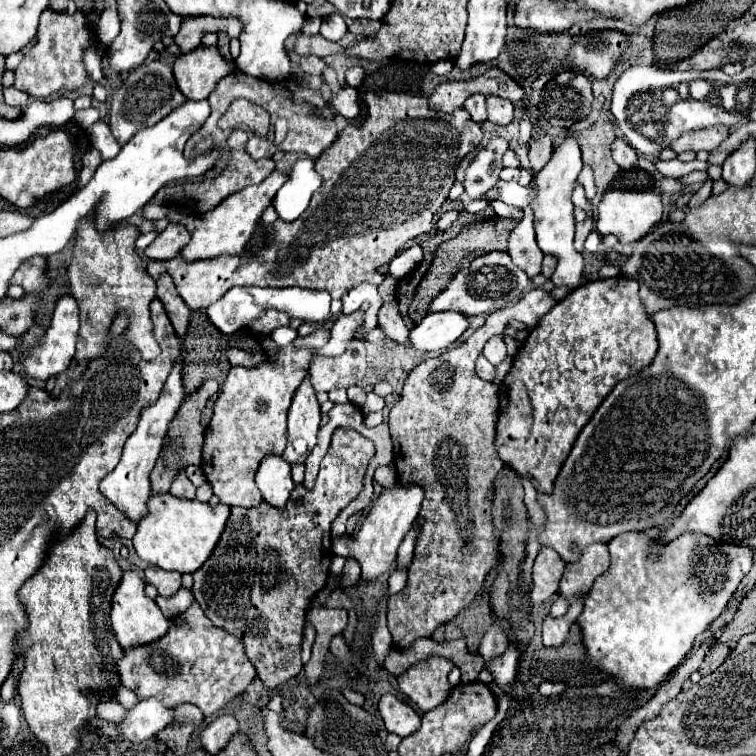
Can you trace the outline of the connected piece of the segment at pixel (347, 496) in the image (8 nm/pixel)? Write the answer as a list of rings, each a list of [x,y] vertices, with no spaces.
[[[339,428],[333,434],[333,440],[325,458],[321,462],[321,470],[313,488],[305,488],[303,484],[295,484],[287,506],[277,510],[275,506],[261,502],[257,508],[241,508],[233,506],[223,536],[213,550],[213,556],[207,558],[207,564],[193,574],[193,596],[201,604],[203,612],[211,622],[229,634],[237,636],[245,646],[245,656],[257,670],[257,676],[263,680],[267,690],[277,690],[287,680],[297,678],[303,670],[301,662],[301,636],[303,636],[303,620],[305,610],[309,608],[311,598],[327,584],[329,564],[333,558],[331,552],[331,532],[329,526],[337,518],[343,506],[347,506],[363,488],[363,474],[367,470],[367,462],[375,454],[373,444],[363,438],[355,430]]]

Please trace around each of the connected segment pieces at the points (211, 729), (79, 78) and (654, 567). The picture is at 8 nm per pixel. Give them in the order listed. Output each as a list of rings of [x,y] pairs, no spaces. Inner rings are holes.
[[[231,712],[219,714],[203,732],[201,744],[209,754],[217,754],[221,748],[227,746],[229,738],[239,730],[239,724]]]
[[[45,10],[41,14],[39,32],[35,44],[25,50],[25,58],[15,70],[15,88],[29,92],[33,98],[47,98],[59,90],[75,90],[87,82],[87,70],[83,66],[81,54],[75,54],[75,46],[83,38],[83,12],[67,16],[63,12]]]
[[[625,532],[609,542],[609,552],[609,570],[595,580],[577,624],[581,626],[587,660],[593,662],[599,672],[607,672],[619,686],[637,690],[657,688],[679,666],[697,636],[725,610],[741,578],[753,564],[753,550],[749,546],[715,542],[695,532],[687,532],[663,546],[647,534]]]

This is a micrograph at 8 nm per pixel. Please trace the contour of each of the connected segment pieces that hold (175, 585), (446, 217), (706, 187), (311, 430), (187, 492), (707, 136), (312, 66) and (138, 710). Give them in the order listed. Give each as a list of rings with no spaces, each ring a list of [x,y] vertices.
[[[155,566],[145,568],[145,582],[153,584],[159,590],[159,596],[171,596],[181,588],[179,572],[163,572]]]
[[[455,210],[445,212],[445,214],[439,218],[439,222],[437,222],[437,234],[443,234],[443,232],[457,220],[457,216],[459,216],[459,212],[455,212]]]
[[[707,178],[707,180],[701,184],[701,188],[695,192],[695,196],[691,198],[689,206],[699,206],[707,196],[711,196],[711,188],[713,188],[713,180],[711,180],[711,178]]]
[[[309,374],[297,388],[291,408],[289,408],[289,430],[287,430],[287,448],[283,458],[291,464],[305,462],[307,454],[317,444],[317,430],[319,430],[319,402],[315,398],[315,390],[311,388]]]
[[[185,470],[179,472],[179,476],[175,476],[169,492],[175,494],[175,496],[183,496],[183,498],[195,498],[195,486],[193,486],[193,482],[187,478]]]
[[[711,126],[711,128],[699,128],[699,130],[691,130],[691,132],[683,132],[677,140],[671,142],[671,150],[685,152],[685,150],[707,150],[711,152],[713,148],[717,148],[725,138],[729,136],[729,128],[727,126]]]
[[[289,50],[289,56],[291,56],[291,60],[293,60],[293,62],[301,64],[301,68],[303,68],[305,72],[309,72],[309,74],[321,74],[321,72],[323,72],[323,68],[325,68],[325,62],[323,62],[321,58],[317,58],[317,56],[301,58],[301,56],[293,54],[291,50]]]
[[[155,698],[139,700],[125,712],[125,718],[117,724],[117,730],[133,744],[153,738],[173,720],[173,710],[159,704]]]

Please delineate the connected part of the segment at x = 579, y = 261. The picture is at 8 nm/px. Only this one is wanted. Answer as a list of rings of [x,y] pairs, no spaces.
[[[565,130],[561,136],[553,140],[553,154],[545,168],[537,174],[535,186],[537,186],[537,196],[529,198],[525,188],[519,186],[517,182],[506,182],[498,180],[495,188],[499,190],[499,200],[505,202],[507,206],[515,208],[525,208],[529,204],[535,212],[535,232],[537,232],[537,244],[543,254],[555,256],[557,267],[551,280],[555,286],[577,286],[581,280],[581,272],[584,272],[584,259],[575,248],[573,248],[573,236],[575,236],[575,218],[573,218],[573,202],[571,202],[571,188],[573,182],[577,180],[579,172],[583,168],[581,162],[581,152],[577,138],[571,130]]]

